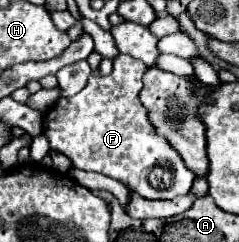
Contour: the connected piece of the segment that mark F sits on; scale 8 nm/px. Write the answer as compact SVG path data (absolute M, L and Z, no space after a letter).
M119 54L109 76L91 74L87 86L69 98L59 98L43 116L43 134L53 152L65 154L75 168L101 172L123 182L129 190L151 200L171 200L191 190L195 174L185 166L169 140L157 134L149 122L137 92L143 86L147 66Z

